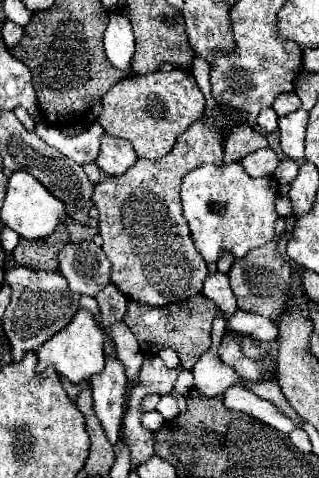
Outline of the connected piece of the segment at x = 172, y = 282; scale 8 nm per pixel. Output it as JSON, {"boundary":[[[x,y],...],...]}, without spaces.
{"boundary":[[[223,112],[223,128],[205,128],[203,120],[191,124],[187,132],[179,136],[175,146],[167,156],[157,162],[137,160],[125,174],[109,176],[97,182],[97,190],[93,192],[93,204],[99,210],[99,234],[103,238],[103,252],[111,262],[111,282],[131,300],[141,302],[145,306],[165,306],[171,302],[187,300],[189,296],[201,294],[203,282],[207,276],[207,264],[203,256],[199,256],[187,220],[181,212],[181,198],[179,198],[179,184],[183,176],[201,164],[223,164],[223,132],[227,126],[243,124],[243,112]]]}

